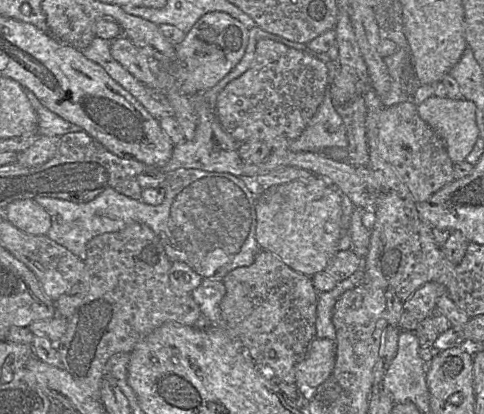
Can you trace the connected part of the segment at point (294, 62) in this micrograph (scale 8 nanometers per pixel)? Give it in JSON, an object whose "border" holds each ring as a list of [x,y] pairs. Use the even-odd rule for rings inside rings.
{"border":[[[260,39],[249,69],[218,94],[215,112],[224,130],[238,143],[261,140],[270,146],[271,152],[285,150],[301,135],[322,103],[328,76],[328,66],[320,59],[274,40]]]}

